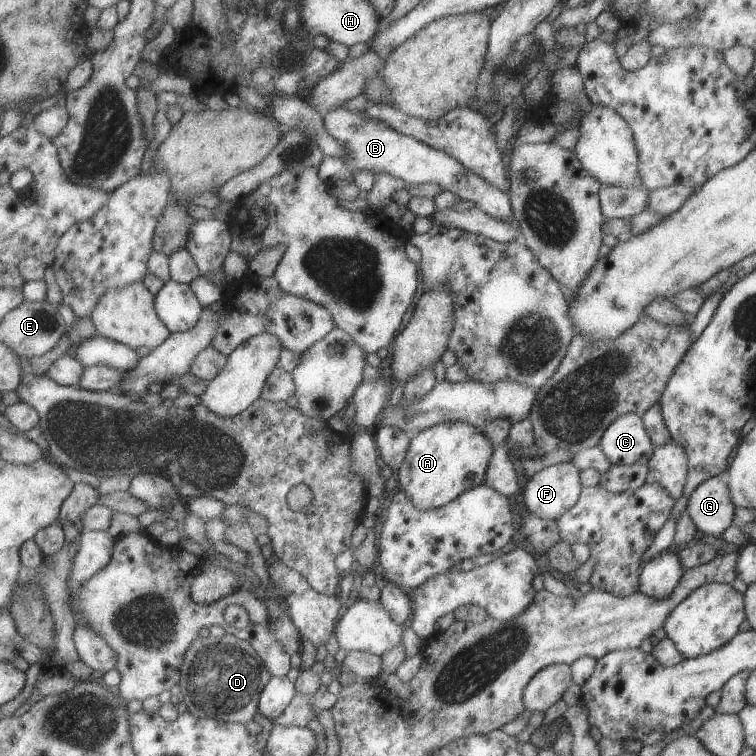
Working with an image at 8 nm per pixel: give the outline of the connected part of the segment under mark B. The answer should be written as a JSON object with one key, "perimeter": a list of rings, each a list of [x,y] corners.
{"perimeter":[[[339,107],[338,109],[327,112],[324,115],[324,122],[327,130],[346,146],[348,156],[343,162],[351,173],[359,169],[369,169],[377,173],[391,173],[398,179],[404,180],[406,183],[411,183],[412,185],[433,182],[440,185],[442,190],[449,190],[455,193],[463,201],[471,200],[475,206],[482,208],[486,213],[492,214],[495,218],[513,221],[518,226],[518,222],[514,216],[514,210],[512,209],[510,195],[502,188],[491,184],[486,178],[469,170],[457,157],[451,156],[451,154],[446,153],[444,150],[429,146],[419,139],[399,134],[398,131],[393,130],[386,123],[371,121],[370,119],[366,119],[361,113],[349,111],[345,107]]]}

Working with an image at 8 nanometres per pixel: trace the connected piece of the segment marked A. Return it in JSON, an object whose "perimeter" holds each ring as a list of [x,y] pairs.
{"perimeter":[[[459,421],[426,428],[410,444],[397,488],[405,491],[419,510],[441,508],[460,494],[488,484],[487,471],[494,452],[490,438],[471,423]]]}

